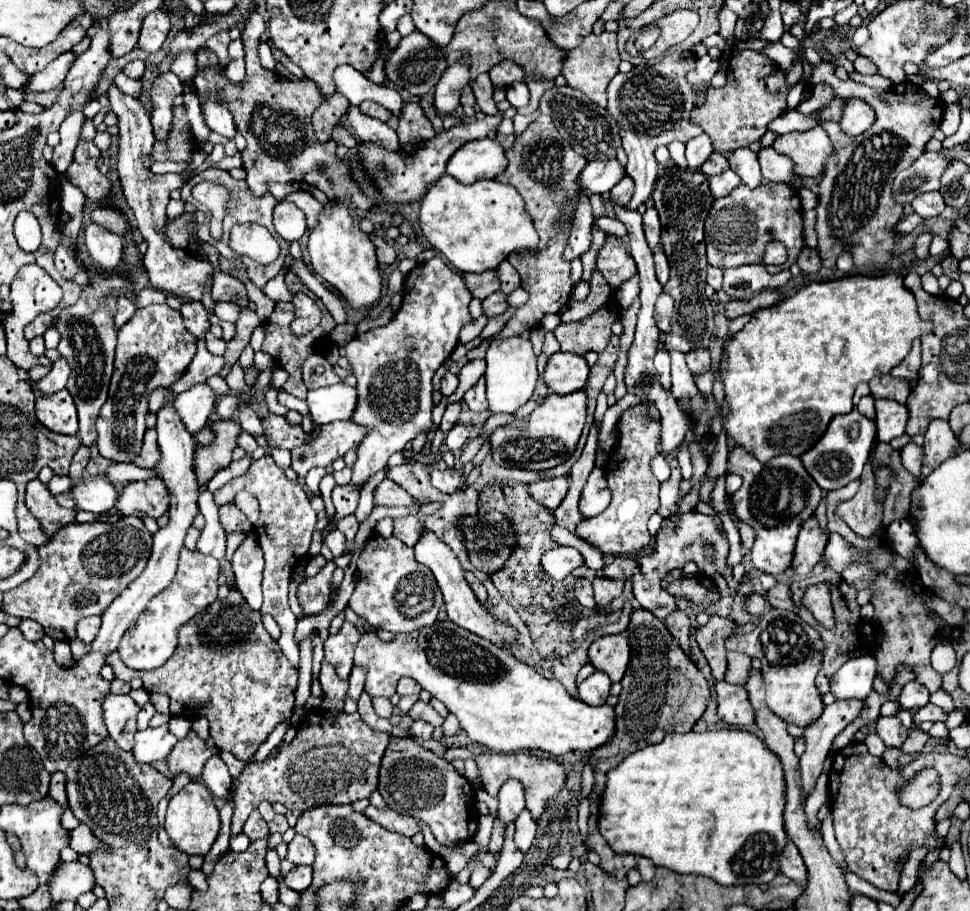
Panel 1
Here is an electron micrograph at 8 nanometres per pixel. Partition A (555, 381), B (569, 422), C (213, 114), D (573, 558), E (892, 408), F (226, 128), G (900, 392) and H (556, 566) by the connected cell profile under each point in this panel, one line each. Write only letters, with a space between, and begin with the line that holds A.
A
B
C F
D H
E
G

